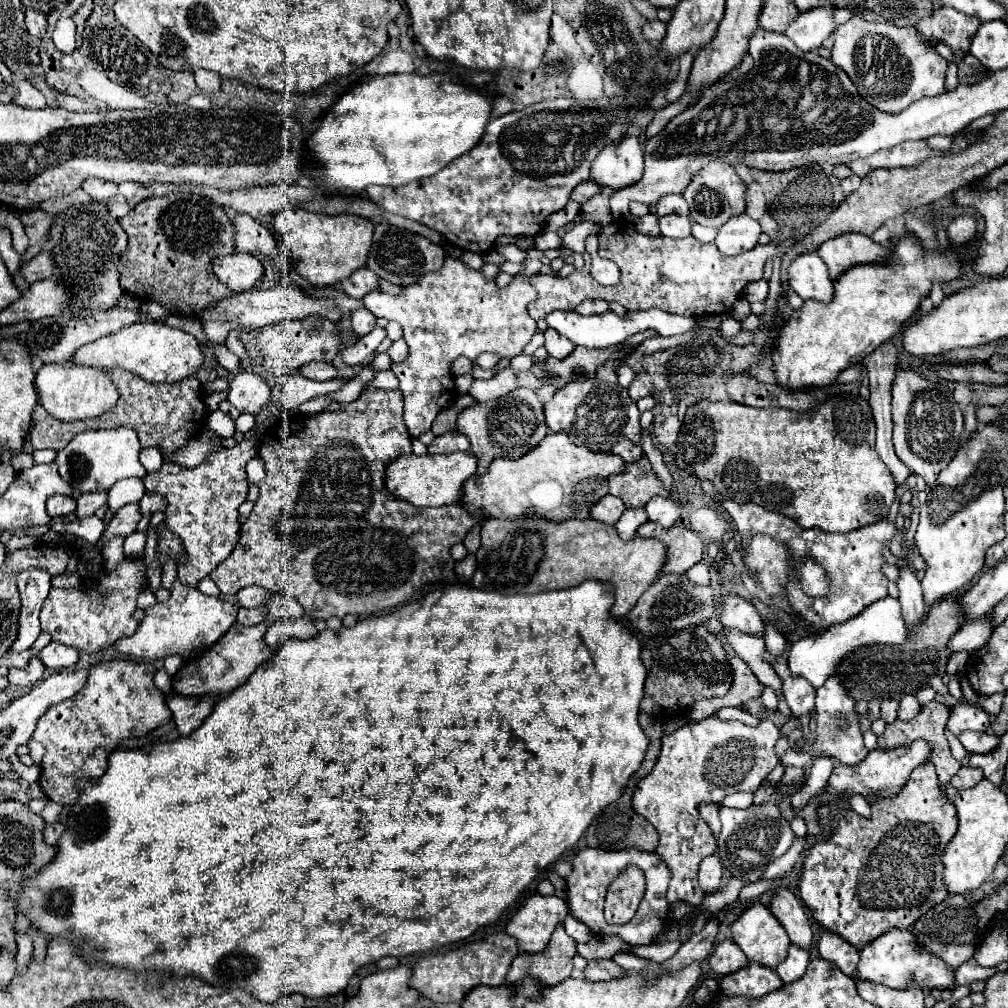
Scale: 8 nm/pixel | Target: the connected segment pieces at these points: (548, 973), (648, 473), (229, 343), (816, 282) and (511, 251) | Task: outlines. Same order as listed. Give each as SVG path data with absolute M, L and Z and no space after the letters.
M559 924L543 952L519 954L507 974L507 982L519 982L527 976L541 980L545 986L559 984L573 972L573 956L577 954L577 942Z
M645 456L637 464L625 464L621 474L609 476L609 494L619 496L627 508L643 508L657 494L669 496Z
M237 326L237 328L233 328L226 339L225 344L231 352L238 356L242 368L245 371L250 372L252 371L250 357L244 345L239 340L239 336L240 334L243 334L243 332L249 332L249 328L245 328L245 326Z
M803 254L789 266L789 286L803 300L833 300L833 280L819 254Z
M497 246L495 250L501 256L505 256L505 260L509 260L509 262L523 262L525 256L527 256L527 252L521 250L521 248L517 248L517 246Z

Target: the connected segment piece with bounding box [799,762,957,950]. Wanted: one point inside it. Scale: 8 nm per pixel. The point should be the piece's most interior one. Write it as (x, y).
(851, 882)

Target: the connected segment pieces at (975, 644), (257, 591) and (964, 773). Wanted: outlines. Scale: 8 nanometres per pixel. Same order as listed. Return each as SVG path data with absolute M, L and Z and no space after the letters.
M979 618L979 620L975 620L975 622L965 622L965 624L957 630L957 634L949 640L947 650L949 650L951 654L963 652L963 650L967 650L967 652L969 652L969 650L977 650L977 648L981 648L981 646L989 640L991 632L993 632L993 626L991 626L989 620L985 620L985 618Z
M247 586L237 594L237 600L241 602L241 606L245 608L259 608L265 606L265 602L269 600L269 592L261 586Z
M961 766L961 770L951 778L951 786L957 788L957 790L965 790L965 788L973 788L981 780L983 780L983 776L981 776L981 770L979 768Z

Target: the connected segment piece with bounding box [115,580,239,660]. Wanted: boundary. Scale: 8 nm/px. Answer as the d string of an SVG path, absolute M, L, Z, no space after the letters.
M179 580L171 588L171 596L167 602L157 602L155 606L145 610L145 620L139 622L137 630L129 638L121 638L115 648L135 660L157 660L173 654L191 654L201 646L213 646L235 622L237 606L223 602L221 598L205 596L197 588L183 586Z

